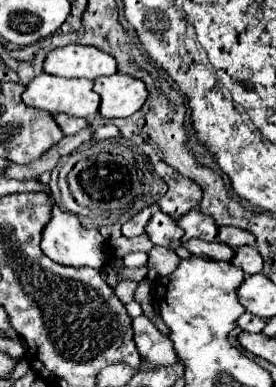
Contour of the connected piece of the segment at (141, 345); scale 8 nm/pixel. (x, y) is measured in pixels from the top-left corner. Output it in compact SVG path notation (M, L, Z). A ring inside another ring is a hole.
M146 316L134 318L132 328L134 328L136 348L144 360L142 368L168 366L168 364L176 362L176 352L172 348L172 340L162 336L158 332L158 328Z

